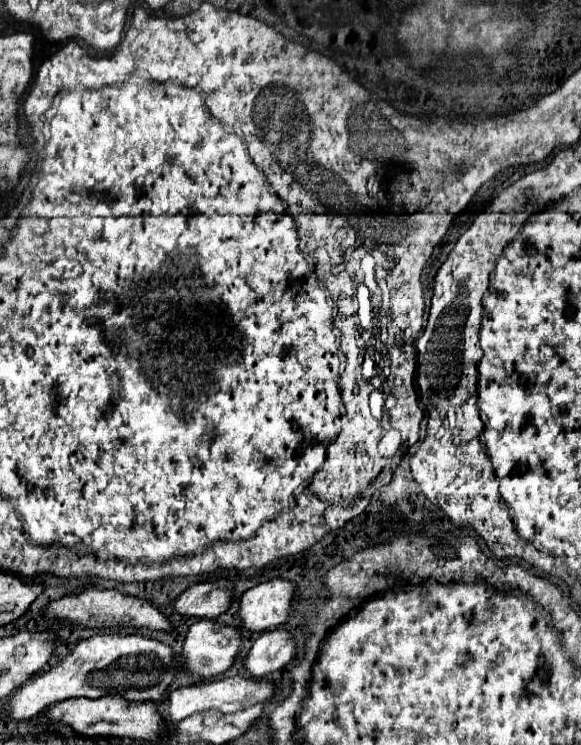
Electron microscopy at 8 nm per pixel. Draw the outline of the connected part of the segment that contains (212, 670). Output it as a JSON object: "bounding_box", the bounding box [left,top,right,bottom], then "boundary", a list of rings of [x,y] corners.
{"bounding_box":[180,620,240,678],"boundary":[[[200,620],[190,626],[190,630],[184,638],[180,664],[182,664],[182,670],[192,676],[196,674],[202,678],[214,678],[214,676],[224,674],[232,666],[238,650],[240,650],[240,630],[238,628],[222,626],[212,620]]]}

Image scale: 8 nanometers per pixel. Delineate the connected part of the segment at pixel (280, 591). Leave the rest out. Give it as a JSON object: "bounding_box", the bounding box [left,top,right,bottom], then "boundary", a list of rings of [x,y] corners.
{"bounding_box":[238,580,294,632],"boundary":[[[270,580],[246,590],[238,604],[242,628],[250,632],[266,632],[286,622],[290,602],[294,600],[294,584],[288,580]]]}

